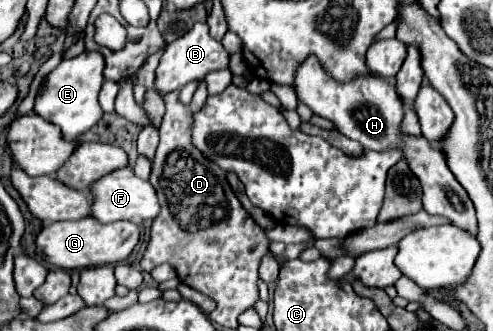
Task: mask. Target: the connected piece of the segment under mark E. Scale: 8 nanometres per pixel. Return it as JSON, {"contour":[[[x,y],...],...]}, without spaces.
{"contour":[[[82,52],[76,58],[62,60],[48,76],[46,86],[40,88],[40,94],[34,104],[34,112],[42,116],[46,122],[56,124],[62,130],[62,138],[70,142],[78,142],[84,132],[88,132],[100,118],[102,108],[98,104],[98,92],[102,88],[102,68],[104,58],[98,52]]]}

